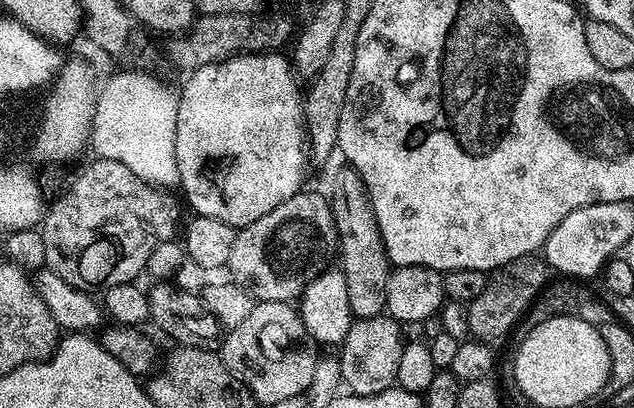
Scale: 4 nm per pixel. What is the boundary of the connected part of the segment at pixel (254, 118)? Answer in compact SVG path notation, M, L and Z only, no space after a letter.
M279 51L265 53L241 53L237 57L228 57L225 61L214 61L208 65L202 65L199 69L190 70L187 82L183 90L178 90L179 106L177 107L177 171L179 172L178 188L183 189L189 204L195 208L194 212L200 217L212 217L221 219L221 223L229 223L236 227L242 227L253 223L253 219L261 219L261 215L269 215L273 207L285 203L295 193L304 188L303 172L309 166L309 146L307 134L303 128L303 98L300 82L293 72L290 60L283 58Z

